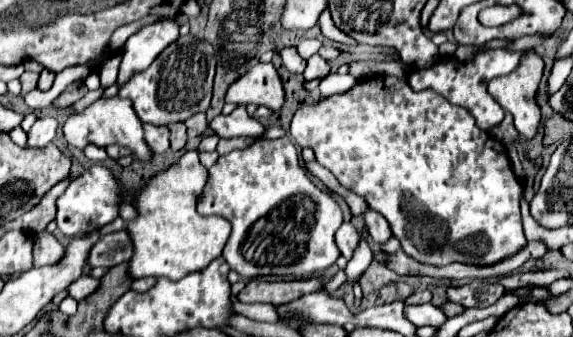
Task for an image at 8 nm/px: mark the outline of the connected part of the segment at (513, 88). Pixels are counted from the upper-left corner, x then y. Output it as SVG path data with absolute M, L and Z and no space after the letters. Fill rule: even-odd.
M529 50L527 56L523 56L523 64L521 64L511 76L497 78L497 80L493 80L493 82L489 84L491 96L495 98L495 102L501 104L503 110L511 112L513 122L515 122L515 128L517 128L517 132L519 132L525 140L533 140L533 138L537 136L537 130L539 130L541 108L539 108L539 104L537 104L537 88L539 88L543 70L545 70L545 62L541 60L541 56L537 56L533 50Z

